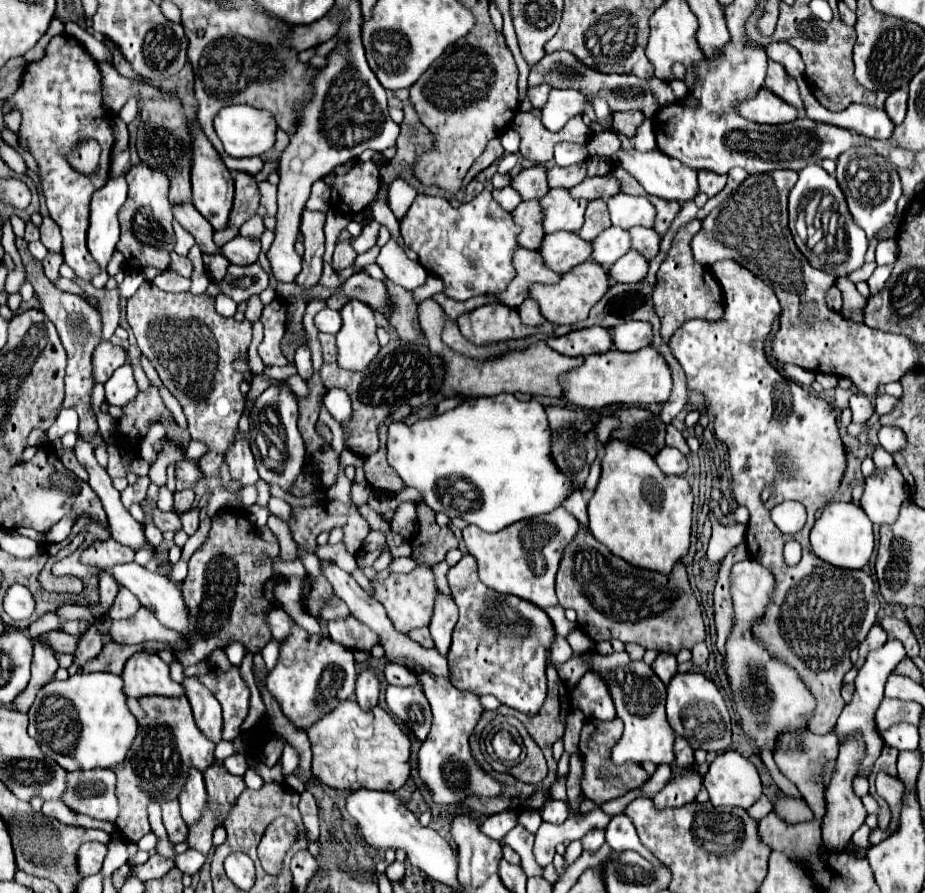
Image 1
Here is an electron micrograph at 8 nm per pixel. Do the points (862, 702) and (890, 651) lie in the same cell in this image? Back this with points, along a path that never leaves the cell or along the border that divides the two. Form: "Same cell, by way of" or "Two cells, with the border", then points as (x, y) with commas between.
Same cell, by way of (868, 696), (877, 673)

